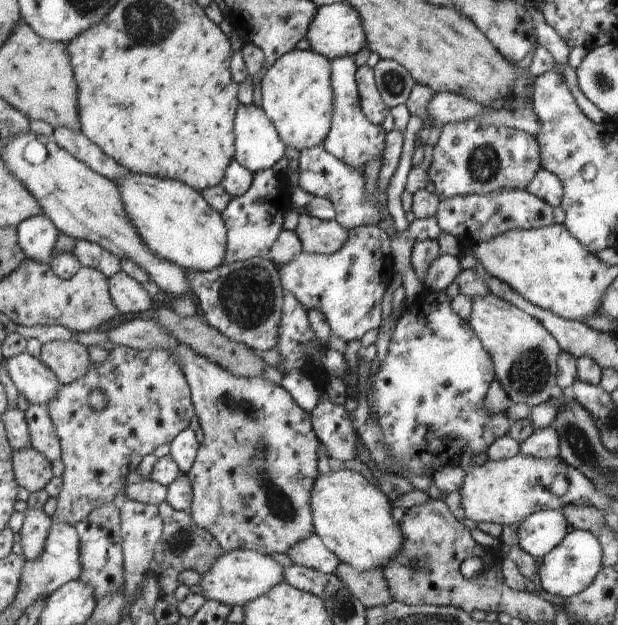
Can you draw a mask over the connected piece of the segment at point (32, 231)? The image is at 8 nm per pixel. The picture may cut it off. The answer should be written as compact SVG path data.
M38 215L20 224L19 233L28 258L50 265L62 235L58 225L48 215Z

